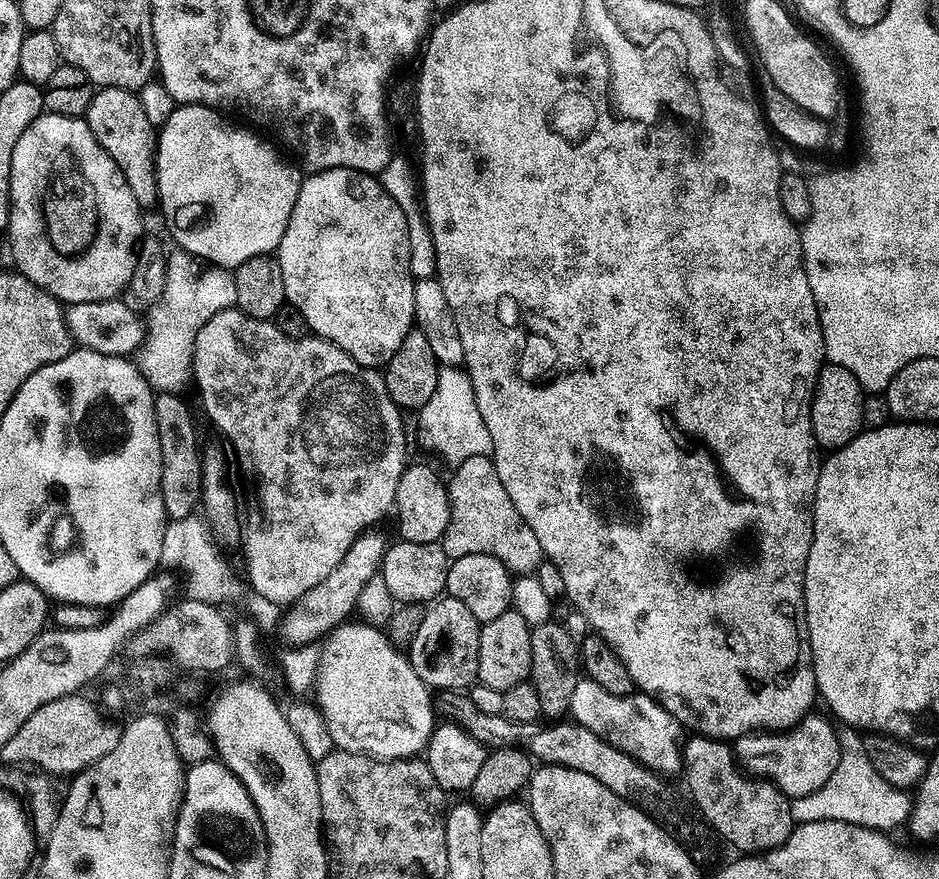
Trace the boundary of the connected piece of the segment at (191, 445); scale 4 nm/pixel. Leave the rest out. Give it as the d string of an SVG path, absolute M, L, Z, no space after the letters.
M162 392L154 402L154 418L158 422L158 442L162 446L162 506L169 521L186 518L201 507L202 443L196 437L196 424L183 395Z

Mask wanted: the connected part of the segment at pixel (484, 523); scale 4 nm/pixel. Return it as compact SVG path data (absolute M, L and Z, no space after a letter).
M487 456L466 458L452 472L452 480L447 481L448 501L450 502L450 522L444 531L444 553L452 560L466 554L490 554L498 558L513 574L532 574L545 559L534 530L526 526L522 514L510 502L498 470Z

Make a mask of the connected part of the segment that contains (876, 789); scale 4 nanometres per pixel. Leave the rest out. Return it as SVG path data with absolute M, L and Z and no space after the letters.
M847 726L837 727L836 737L840 747L838 767L834 769L834 774L830 774L830 778L826 778L826 786L814 790L814 794L798 796L792 800L793 821L796 824L805 824L806 822L837 820L838 822L857 824L863 828L874 828L876 831L885 834L891 833L893 831L891 828L896 828L899 824L901 827L907 821L912 810L912 800L909 793L903 788L890 786L890 782L886 782L886 778L882 778L878 774L878 770L874 770L874 766L870 766L870 754L866 754L866 746L861 733L857 729Z

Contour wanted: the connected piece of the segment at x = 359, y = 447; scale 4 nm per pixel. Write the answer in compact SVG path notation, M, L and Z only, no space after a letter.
M233 306L222 310L218 314L214 314L214 318L210 318L210 322L206 322L206 326L202 326L202 330L198 330L198 338L194 346L194 354L192 355L192 375L194 377L194 388L200 391L200 404L204 407L206 415L212 419L212 424L216 428L221 428L228 435L228 440L232 443L232 448L236 451L236 460L240 463L240 468L248 476L256 476L256 488L260 491L260 508L256 504L252 504L246 508L246 515L242 520L242 549L244 548L244 564L248 567L246 580L252 585L254 590L262 594L265 598L270 598L278 606L287 606L293 604L298 598L302 598L302 594L306 594L306 590L310 590L310 586L318 586L318 582L322 582L322 578L326 578L326 574L330 574L330 570L334 570L342 562L342 558L346 558L346 550L350 550L350 546L354 546L354 542L358 537L363 536L376 523L383 518L384 515L393 511L396 502L396 491L398 490L398 478L402 478L404 469L409 463L408 457L408 436L404 433L404 420L401 409L396 407L394 401L388 396L386 390L386 382L383 375L375 368L367 368L358 362L354 362L354 358L350 358L350 354L346 354L338 346L334 346L329 340L321 340L315 334L309 334L300 340L294 338L286 338L286 334L282 334L282 330L278 330L278 326L272 320L259 320L258 318L250 318L245 312L241 312L239 308Z

